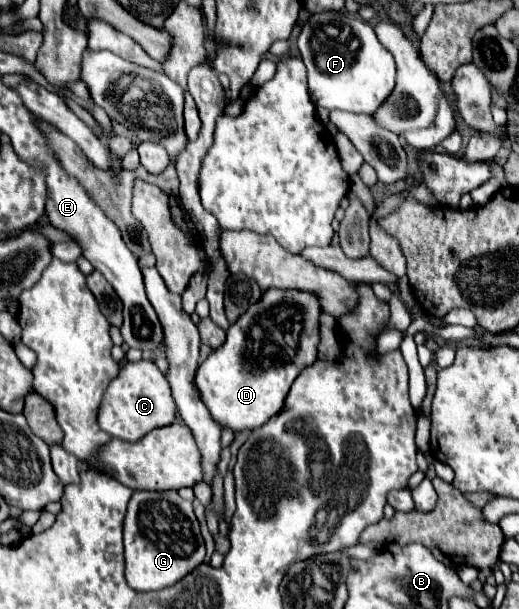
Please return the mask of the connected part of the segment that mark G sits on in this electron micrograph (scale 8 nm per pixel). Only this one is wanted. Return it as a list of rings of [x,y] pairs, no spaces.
[[[177,490],[135,492],[129,500],[123,522],[125,544],[125,578],[137,592],[163,590],[185,578],[205,560],[205,542],[191,502],[183,500]]]

